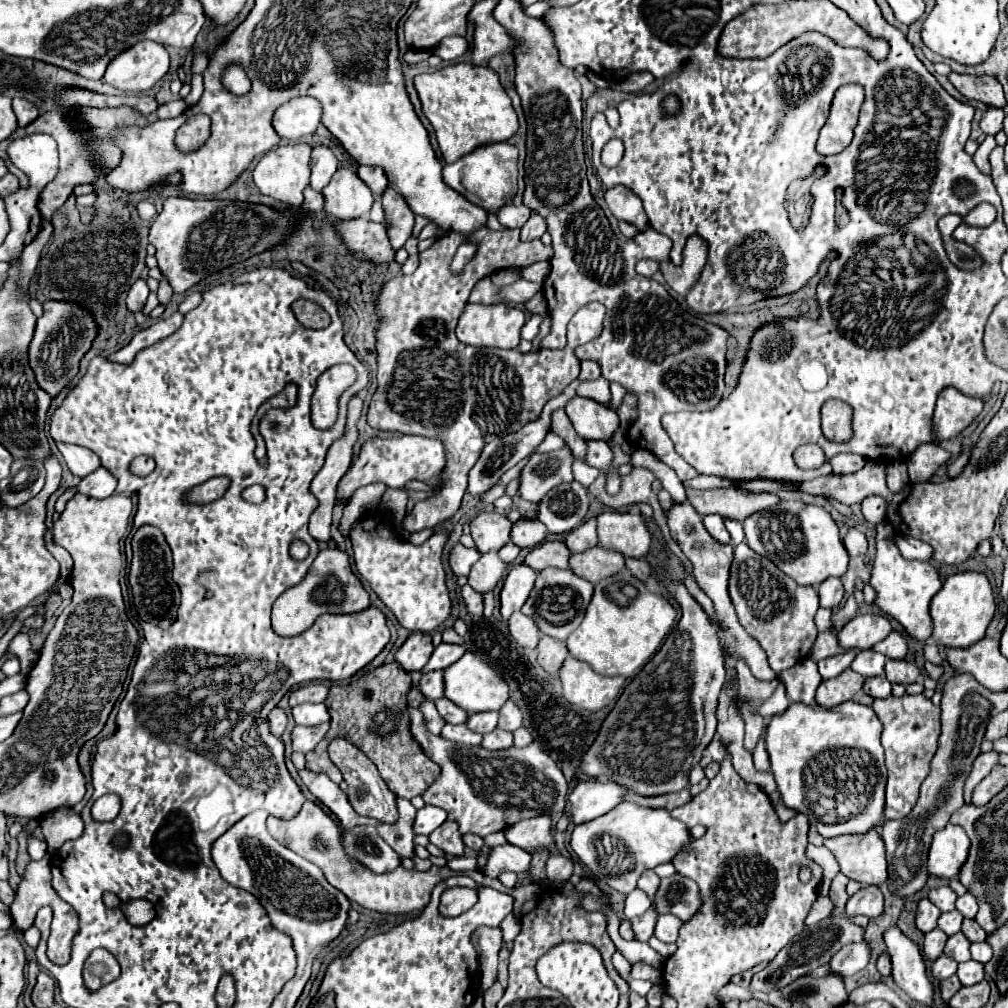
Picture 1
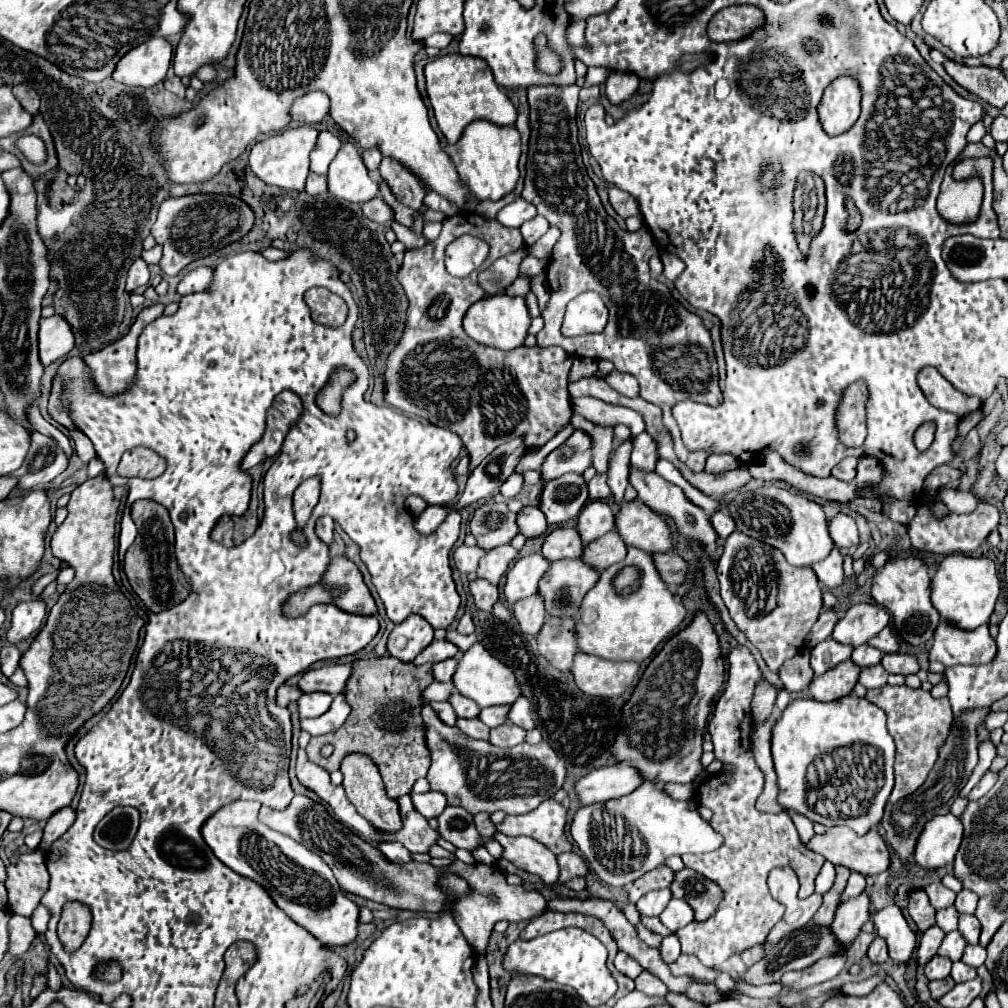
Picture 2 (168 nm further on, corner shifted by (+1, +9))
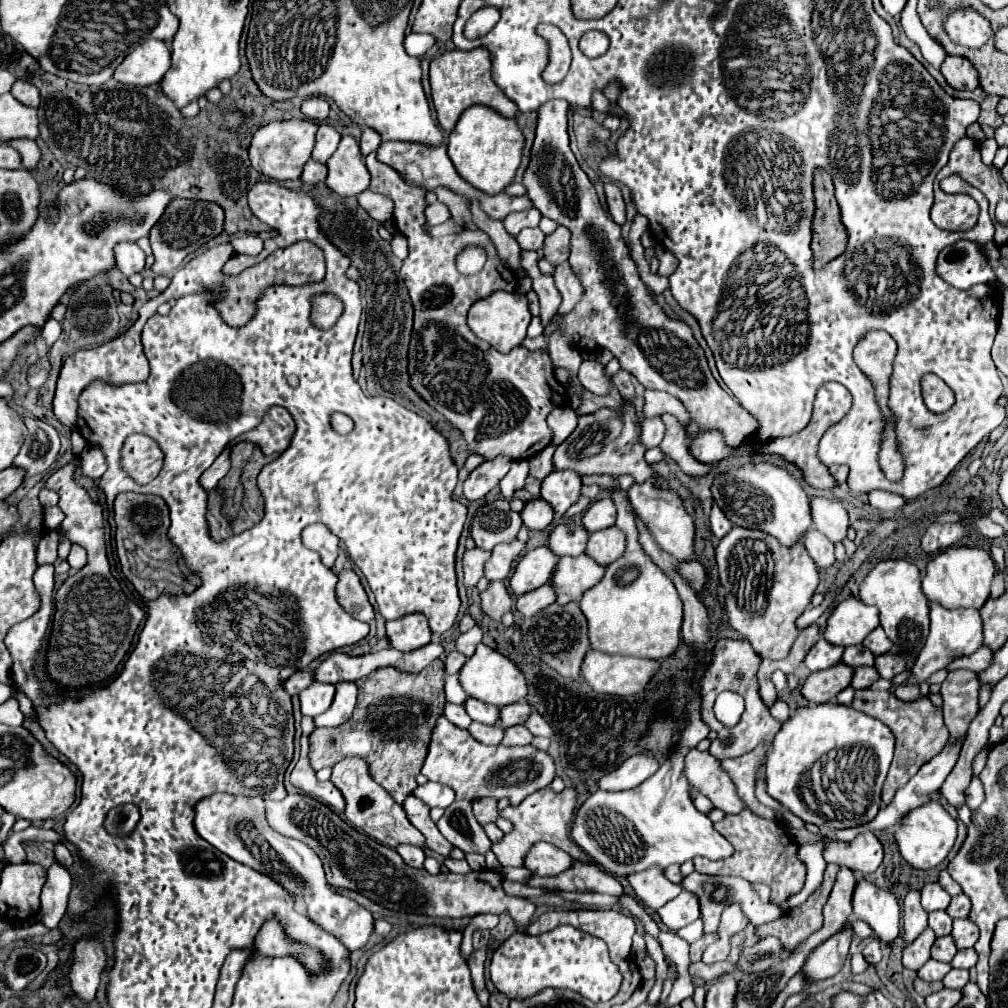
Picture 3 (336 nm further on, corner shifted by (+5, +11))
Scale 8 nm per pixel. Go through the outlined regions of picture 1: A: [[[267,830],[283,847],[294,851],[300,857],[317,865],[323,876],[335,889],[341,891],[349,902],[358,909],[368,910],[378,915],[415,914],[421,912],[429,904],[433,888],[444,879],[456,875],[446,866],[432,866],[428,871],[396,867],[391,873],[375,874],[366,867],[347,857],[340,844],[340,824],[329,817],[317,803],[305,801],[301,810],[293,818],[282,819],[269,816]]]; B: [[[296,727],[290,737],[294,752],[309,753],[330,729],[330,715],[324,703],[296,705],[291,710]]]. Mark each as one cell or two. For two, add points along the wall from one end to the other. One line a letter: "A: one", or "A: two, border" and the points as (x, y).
A: one
B: two, border (329, 722), (322, 722), (312, 726), (296, 725)

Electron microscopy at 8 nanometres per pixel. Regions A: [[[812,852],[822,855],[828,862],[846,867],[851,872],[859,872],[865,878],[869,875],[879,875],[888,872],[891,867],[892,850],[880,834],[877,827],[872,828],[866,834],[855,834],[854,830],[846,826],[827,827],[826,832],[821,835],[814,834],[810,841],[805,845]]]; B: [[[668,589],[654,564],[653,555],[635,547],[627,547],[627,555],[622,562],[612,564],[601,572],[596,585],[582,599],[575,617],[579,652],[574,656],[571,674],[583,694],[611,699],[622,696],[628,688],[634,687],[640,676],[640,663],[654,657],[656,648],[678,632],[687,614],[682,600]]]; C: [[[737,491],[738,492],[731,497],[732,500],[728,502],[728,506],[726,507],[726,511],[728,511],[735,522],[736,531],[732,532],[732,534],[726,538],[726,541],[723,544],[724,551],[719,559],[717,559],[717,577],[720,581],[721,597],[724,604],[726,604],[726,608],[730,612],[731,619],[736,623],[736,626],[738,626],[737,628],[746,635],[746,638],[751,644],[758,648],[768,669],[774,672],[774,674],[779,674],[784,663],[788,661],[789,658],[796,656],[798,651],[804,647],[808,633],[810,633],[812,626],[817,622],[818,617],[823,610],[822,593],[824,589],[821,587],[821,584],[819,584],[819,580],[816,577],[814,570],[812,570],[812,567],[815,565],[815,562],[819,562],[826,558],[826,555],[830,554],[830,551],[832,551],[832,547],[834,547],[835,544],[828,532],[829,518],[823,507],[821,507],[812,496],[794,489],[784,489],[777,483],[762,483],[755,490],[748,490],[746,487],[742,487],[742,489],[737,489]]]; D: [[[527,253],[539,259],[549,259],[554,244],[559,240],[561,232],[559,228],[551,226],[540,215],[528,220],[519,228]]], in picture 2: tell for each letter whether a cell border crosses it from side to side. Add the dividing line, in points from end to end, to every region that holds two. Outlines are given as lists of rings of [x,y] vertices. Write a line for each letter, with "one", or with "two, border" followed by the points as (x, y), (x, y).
A: one
B: two, border (579, 651), (605, 659), (633, 660), (639, 663)
C: two, border (736, 531), (741, 531), (766, 544), (772, 545), (791, 564), (811, 567)
D: two, border (551, 227), (539, 238), (527, 247)

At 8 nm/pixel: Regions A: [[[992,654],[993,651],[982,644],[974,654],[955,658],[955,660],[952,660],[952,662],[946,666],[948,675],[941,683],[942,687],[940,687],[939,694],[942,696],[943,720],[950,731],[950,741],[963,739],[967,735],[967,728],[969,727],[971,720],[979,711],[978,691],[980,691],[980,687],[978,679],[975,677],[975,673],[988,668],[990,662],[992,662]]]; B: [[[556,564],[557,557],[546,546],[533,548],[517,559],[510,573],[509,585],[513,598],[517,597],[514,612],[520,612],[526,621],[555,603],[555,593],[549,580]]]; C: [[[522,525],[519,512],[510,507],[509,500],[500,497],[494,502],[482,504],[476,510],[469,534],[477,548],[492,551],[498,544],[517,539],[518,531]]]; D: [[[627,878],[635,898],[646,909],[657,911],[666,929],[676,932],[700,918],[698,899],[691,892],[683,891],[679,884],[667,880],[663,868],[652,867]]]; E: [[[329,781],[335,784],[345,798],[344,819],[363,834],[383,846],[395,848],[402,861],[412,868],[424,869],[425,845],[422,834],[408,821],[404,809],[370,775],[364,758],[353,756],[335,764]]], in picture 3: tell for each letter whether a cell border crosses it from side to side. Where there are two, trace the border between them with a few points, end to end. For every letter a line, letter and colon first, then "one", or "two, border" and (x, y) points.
A: two, border (948, 672), (957, 668), (971, 669), (975, 672)
B: two, border (548, 583), (546, 582), (536, 589), (526, 591), (517, 597)
C: one
D: two, border (682, 891), (667, 901), (657, 911)
E: two, border (394, 847), (400, 843), (409, 843), (423, 848)

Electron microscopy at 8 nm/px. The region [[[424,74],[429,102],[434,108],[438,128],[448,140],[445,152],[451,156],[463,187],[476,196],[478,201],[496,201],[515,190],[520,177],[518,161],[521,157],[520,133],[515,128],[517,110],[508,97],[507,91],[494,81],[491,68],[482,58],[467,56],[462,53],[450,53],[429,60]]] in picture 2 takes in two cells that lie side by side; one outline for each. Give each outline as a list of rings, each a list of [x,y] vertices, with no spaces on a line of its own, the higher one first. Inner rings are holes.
[[[459,52],[446,54],[429,60],[424,74],[429,102],[434,108],[438,128],[450,144],[458,141],[466,126],[473,121],[489,121],[500,126],[514,125],[516,122],[516,107],[513,107],[507,91],[496,84],[491,68],[482,58]]]
[[[473,121],[454,144],[447,144],[445,152],[451,156],[463,187],[478,201],[496,201],[515,190],[520,177],[518,161],[521,157],[520,133],[514,125],[500,126],[489,121]]]

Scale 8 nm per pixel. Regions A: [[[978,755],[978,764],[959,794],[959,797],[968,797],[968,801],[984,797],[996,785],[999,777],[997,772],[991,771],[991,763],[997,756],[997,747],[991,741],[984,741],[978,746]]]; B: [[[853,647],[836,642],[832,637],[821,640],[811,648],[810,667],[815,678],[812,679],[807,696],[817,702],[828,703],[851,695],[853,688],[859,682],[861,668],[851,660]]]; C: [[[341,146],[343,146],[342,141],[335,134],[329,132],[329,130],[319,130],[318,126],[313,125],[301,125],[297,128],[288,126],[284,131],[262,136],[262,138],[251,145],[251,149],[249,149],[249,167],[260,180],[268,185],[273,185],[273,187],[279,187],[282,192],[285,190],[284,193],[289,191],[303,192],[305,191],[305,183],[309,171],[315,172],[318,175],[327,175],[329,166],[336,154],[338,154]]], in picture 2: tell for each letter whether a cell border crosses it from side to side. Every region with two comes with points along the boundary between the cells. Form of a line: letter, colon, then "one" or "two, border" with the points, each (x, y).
A: two, border (990, 770), (971, 788), (968, 796)
B: two, border (850, 659), (848, 658), (828, 671), (815, 676)
C: two, border (320, 130), (315, 144), (309, 153), (309, 170)

